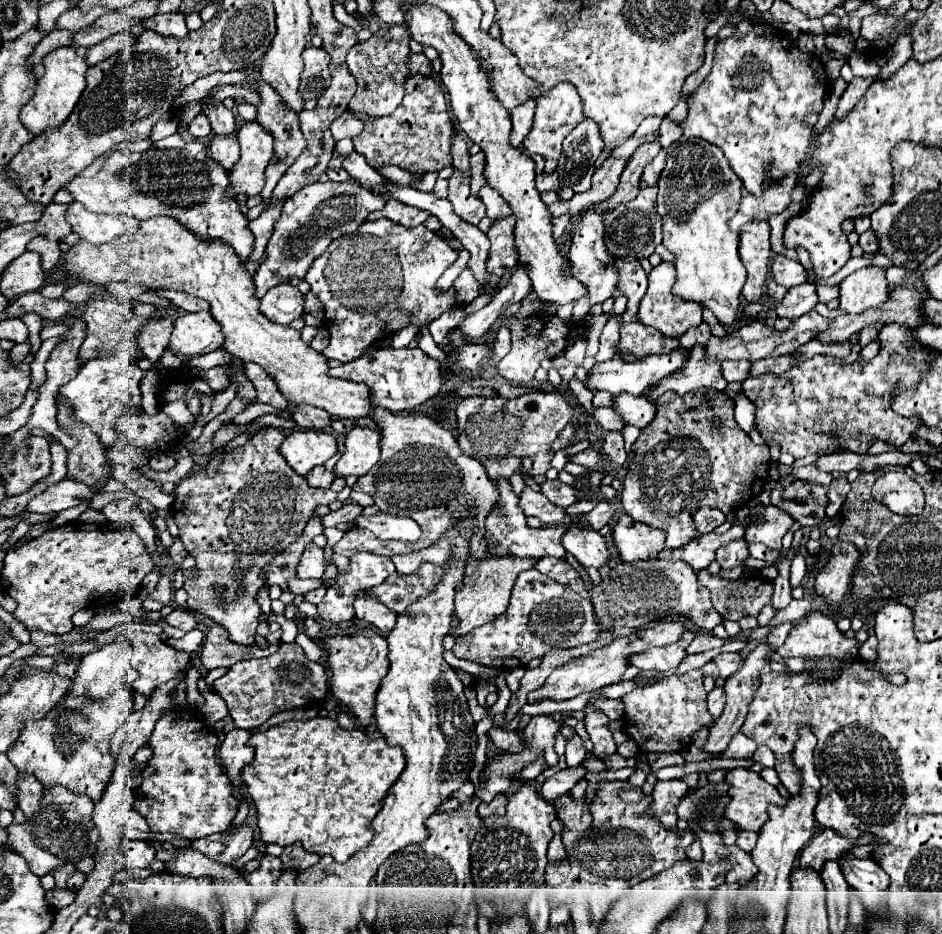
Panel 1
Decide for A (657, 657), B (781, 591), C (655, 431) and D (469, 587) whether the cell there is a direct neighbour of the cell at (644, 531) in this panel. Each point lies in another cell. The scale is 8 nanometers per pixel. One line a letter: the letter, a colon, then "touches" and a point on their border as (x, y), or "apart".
A: apart
B: apart
C: touches (647, 524)
D: apart

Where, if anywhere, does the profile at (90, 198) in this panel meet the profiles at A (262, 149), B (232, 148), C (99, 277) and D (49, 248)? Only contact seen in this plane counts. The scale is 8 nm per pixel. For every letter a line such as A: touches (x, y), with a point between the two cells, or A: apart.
A: touches (229, 186)
B: touches (215, 160)
C: touches (197, 234)
D: apart

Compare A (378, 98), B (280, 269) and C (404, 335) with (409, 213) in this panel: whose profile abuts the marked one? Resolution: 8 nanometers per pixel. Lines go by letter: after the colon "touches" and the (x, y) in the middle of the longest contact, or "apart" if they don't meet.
A: apart
B: touches (376, 210)
C: apart

